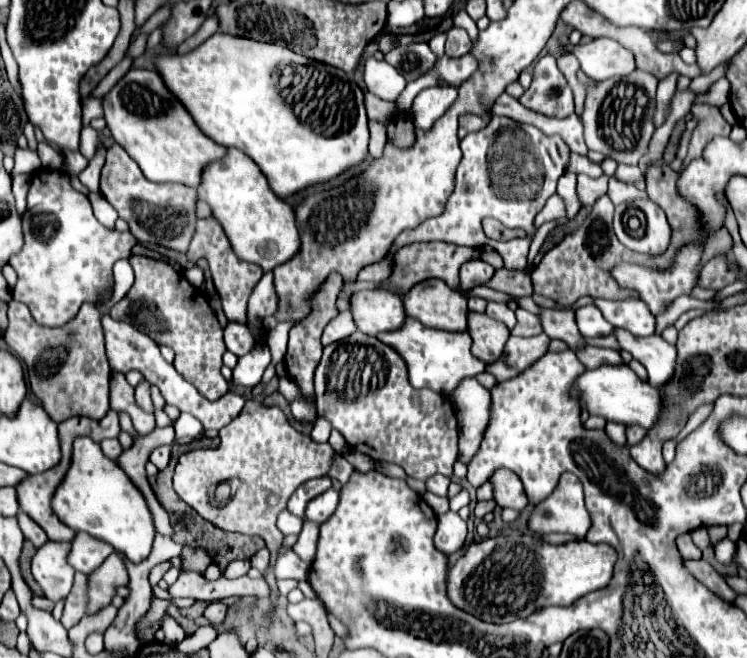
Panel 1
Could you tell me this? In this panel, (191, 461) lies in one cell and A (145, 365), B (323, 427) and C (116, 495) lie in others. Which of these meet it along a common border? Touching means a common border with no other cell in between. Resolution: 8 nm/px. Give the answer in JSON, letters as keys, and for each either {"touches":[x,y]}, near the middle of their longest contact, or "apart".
{"A":{"touches":[233,417]},"B":{"touches":[316,440]},"C":"apart"}

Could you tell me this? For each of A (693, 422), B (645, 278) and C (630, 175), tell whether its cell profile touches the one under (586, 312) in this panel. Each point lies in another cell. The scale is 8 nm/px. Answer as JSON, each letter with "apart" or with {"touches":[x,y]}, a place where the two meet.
{"A":"apart","B":"apart","C":"apart"}

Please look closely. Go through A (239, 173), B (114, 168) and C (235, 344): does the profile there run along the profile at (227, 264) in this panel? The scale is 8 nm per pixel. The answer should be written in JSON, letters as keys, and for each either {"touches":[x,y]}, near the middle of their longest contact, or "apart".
{"A":{"touches":[232,246]},"B":{"touches":[191,236]},"C":{"touches":[238,322]}}

